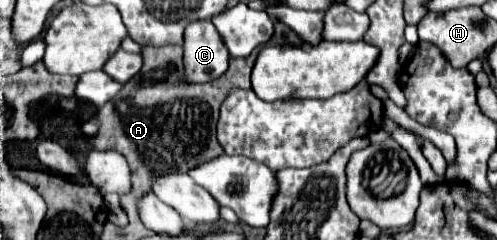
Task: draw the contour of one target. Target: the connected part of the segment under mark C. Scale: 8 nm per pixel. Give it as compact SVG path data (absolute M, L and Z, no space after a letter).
M194 21L184 31L184 81L212 81L228 69L230 53L216 27L208 21Z

